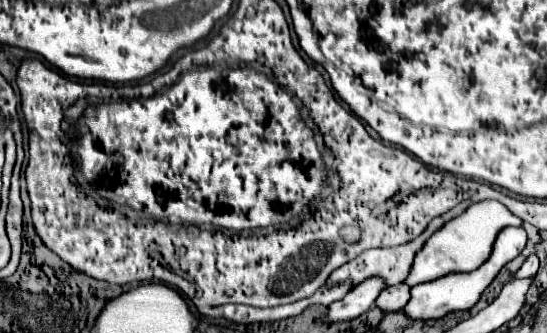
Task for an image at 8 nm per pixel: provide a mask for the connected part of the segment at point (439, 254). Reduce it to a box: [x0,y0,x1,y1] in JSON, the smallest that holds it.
[405,201,523,287]

